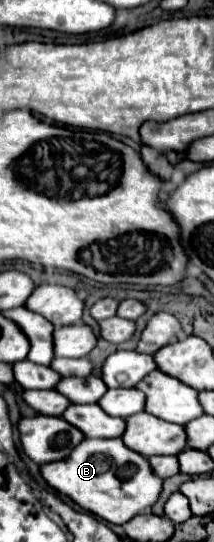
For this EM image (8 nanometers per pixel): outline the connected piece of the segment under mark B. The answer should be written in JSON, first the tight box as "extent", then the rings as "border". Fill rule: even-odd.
{"extent":[41,439,163,525],"border":[[[83,439],[71,451],[71,455],[67,459],[41,465],[41,475],[49,483],[49,487],[53,487],[57,493],[67,495],[81,509],[85,509],[109,523],[115,523],[115,525],[123,525],[131,517],[135,517],[139,511],[149,509],[157,501],[157,497],[163,489],[163,479],[159,479],[159,477],[155,477],[155,473],[151,473],[149,461],[143,455],[127,449],[123,445],[123,441],[119,441],[119,439]]]}

